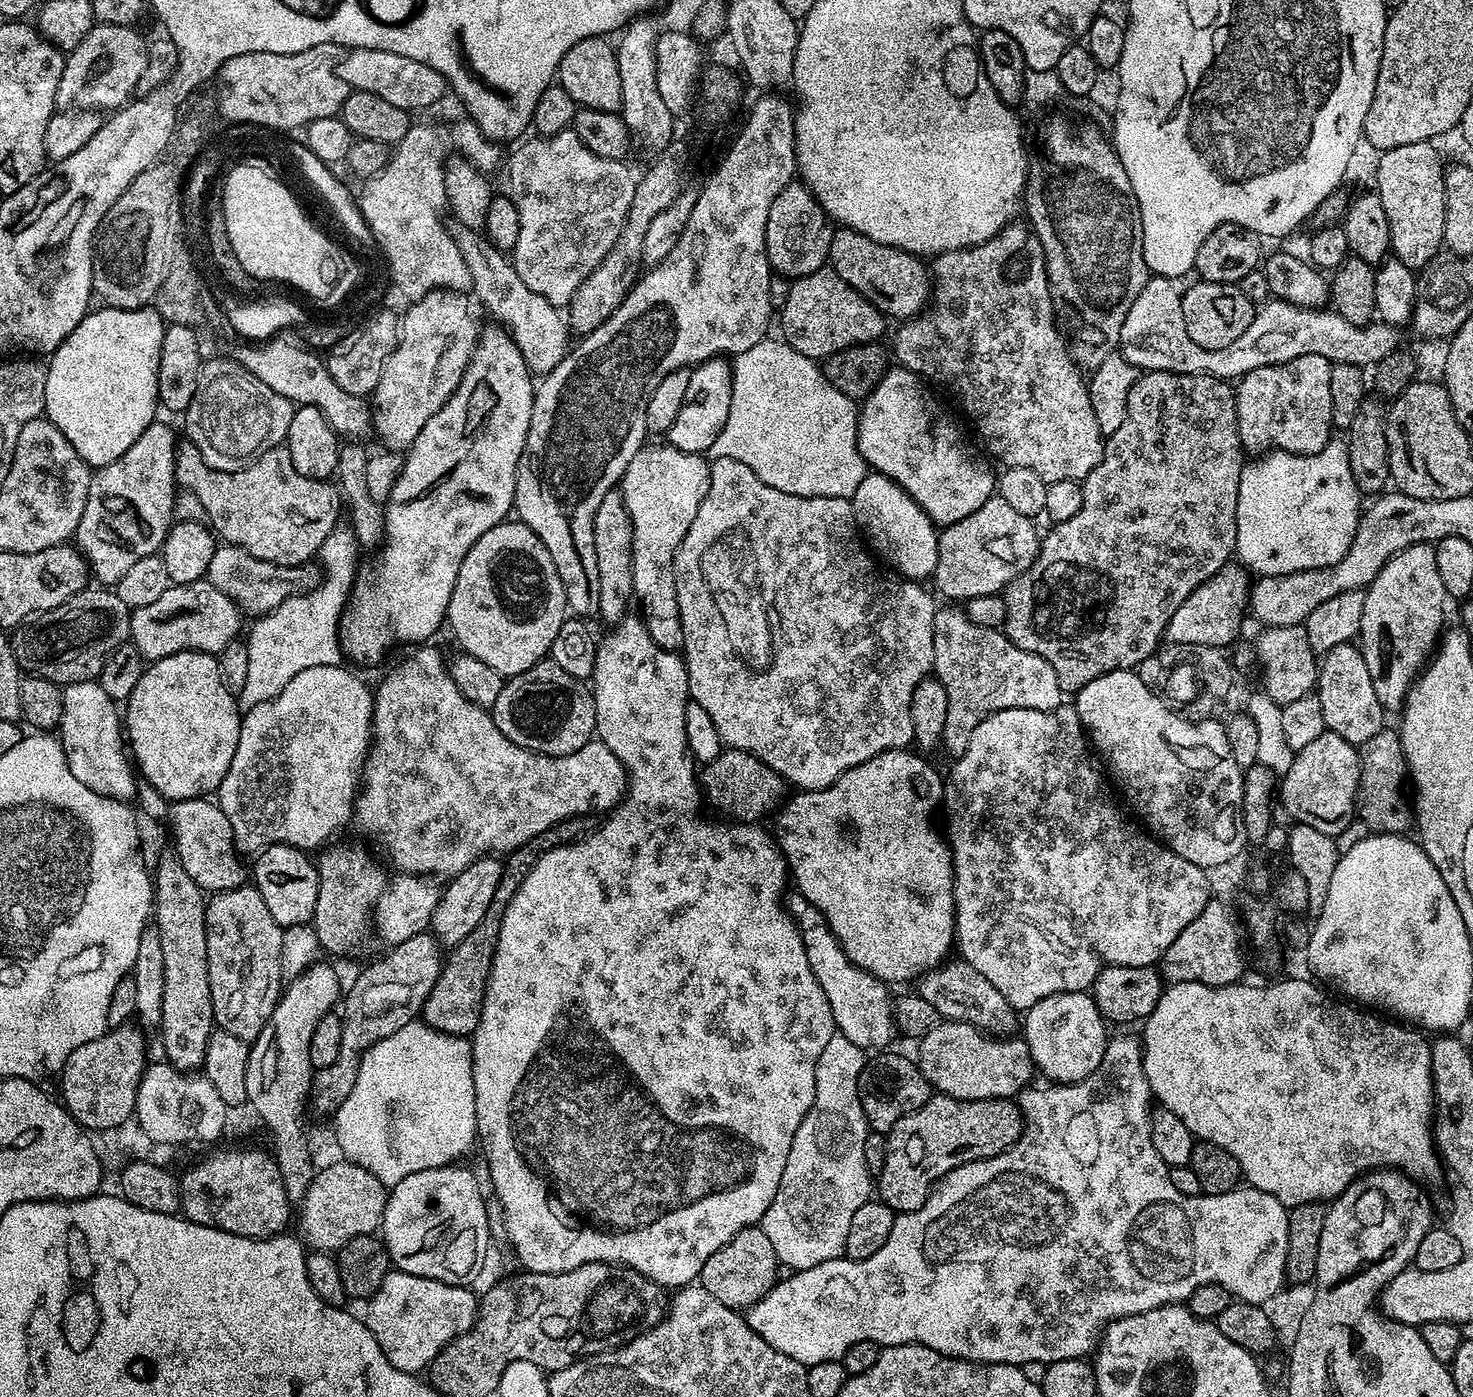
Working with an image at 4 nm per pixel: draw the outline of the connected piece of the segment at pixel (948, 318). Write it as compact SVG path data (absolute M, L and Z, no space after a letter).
M1010 222L997 236L981 244L976 244L973 248L959 248L953 252L941 252L939 256L935 257L930 264L930 275L933 282L930 303L919 316L905 320L897 327L900 329L897 330L892 344L890 343L890 348L895 359L896 356L900 359L897 360L899 367L908 368L933 385L945 384L960 399L960 404L964 407L965 414L972 419L977 434L988 443L989 450L1001 460L1001 465L1034 470L1034 474L1038 474L1038 478L1042 478L1046 482L1054 480L1079 480L1082 482L1088 477L1090 470L1094 470L1094 466L1098 466L1098 462L1104 457L1106 436L1105 433L1101 432L1098 418L1091 406L1090 394L1088 393L1089 381L1085 374L1083 376L1076 369L1076 364L1072 361L1071 354L1068 353L1069 341L1062 328L1062 333L1060 333L1060 328L1056 325L1058 308L1052 299L1052 291L1048 285L1042 242L1027 223L1016 223Z

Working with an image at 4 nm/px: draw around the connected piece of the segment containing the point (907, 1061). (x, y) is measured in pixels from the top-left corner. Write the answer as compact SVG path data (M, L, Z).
M884 1050L873 1055L876 1056L873 1060L872 1057L865 1059L864 1069L860 1071L860 1077L858 1078L858 1098L864 1111L864 1117L875 1131L883 1133L887 1133L892 1124L898 1122L898 1118L918 1110L934 1094L932 1085L926 1082L926 1078L920 1072L919 1063L913 1057L911 1060L908 1056L899 1056L898 1053L892 1051Z

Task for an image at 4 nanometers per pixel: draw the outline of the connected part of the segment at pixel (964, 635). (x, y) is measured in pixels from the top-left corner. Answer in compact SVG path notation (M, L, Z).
M960 606L941 607L934 618L933 673L947 692L946 726L942 744L953 757L968 748L970 734L979 722L998 710L1033 708L1055 712L1061 707L1062 689L1058 674L1046 658L1016 648L1003 631L969 620Z

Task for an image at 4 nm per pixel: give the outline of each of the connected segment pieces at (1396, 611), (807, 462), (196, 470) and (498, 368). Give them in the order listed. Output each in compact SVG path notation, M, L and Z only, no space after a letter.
M1415 544L1390 557L1374 578L1374 582L1368 585L1364 592L1358 647L1362 658L1366 658L1366 666L1370 669L1370 682L1374 682L1374 694L1378 694L1378 702L1384 707L1385 713L1399 713L1403 709L1409 690L1425 667L1430 653L1442 639L1446 628L1444 607L1448 603L1450 597L1438 575L1438 558L1432 544Z
M765 338L759 340L750 350L735 353L731 361L732 366L732 397L730 398L730 415L726 417L726 426L722 426L722 434L714 438L714 446L711 455L715 458L734 458L738 462L746 462L766 486L774 486L774 490L782 490L786 494L798 494L799 496L821 496L822 498L849 499L862 486L862 478L867 476L870 469L867 462L856 445L856 421L858 419L857 401L850 399L842 390L838 390L824 376L823 367L817 361L811 360L809 356L803 356L798 350L794 350L783 339L771 340Z
M184 442L176 449L176 482L183 491L193 492L198 496L209 515L213 533L223 543L233 544L254 554L254 558L262 558L281 566L287 565L287 560L308 560L311 556L313 559L319 553L322 542L336 529L341 519L341 489L327 480L315 480L298 474L298 470L294 470L294 462L290 462L288 449L284 446L259 453L255 461L247 466L225 470L205 460L198 446Z
M503 326L479 333L476 349L450 398L422 426L418 438L404 457L404 468L390 490L384 509L384 532L380 564L354 588L354 599L340 618L340 650L356 664L376 664L395 640L408 646L428 642L446 624L450 594L458 570L474 542L494 526L509 519L516 502L516 471L530 430L534 376Z

